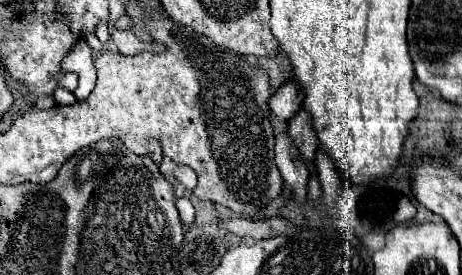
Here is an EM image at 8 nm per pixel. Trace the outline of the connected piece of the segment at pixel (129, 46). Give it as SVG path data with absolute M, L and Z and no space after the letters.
M113 29L113 31L111 31L111 39L115 41L117 49L119 49L123 55L135 55L135 53L139 53L139 51L143 50L161 53L166 49L162 44L156 42L146 43L145 41L141 41L141 39L137 39L131 31Z

